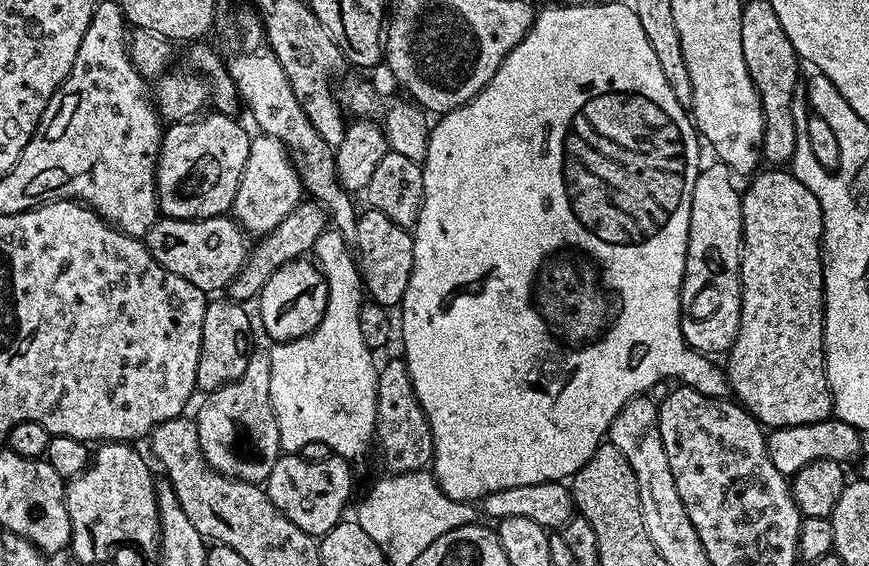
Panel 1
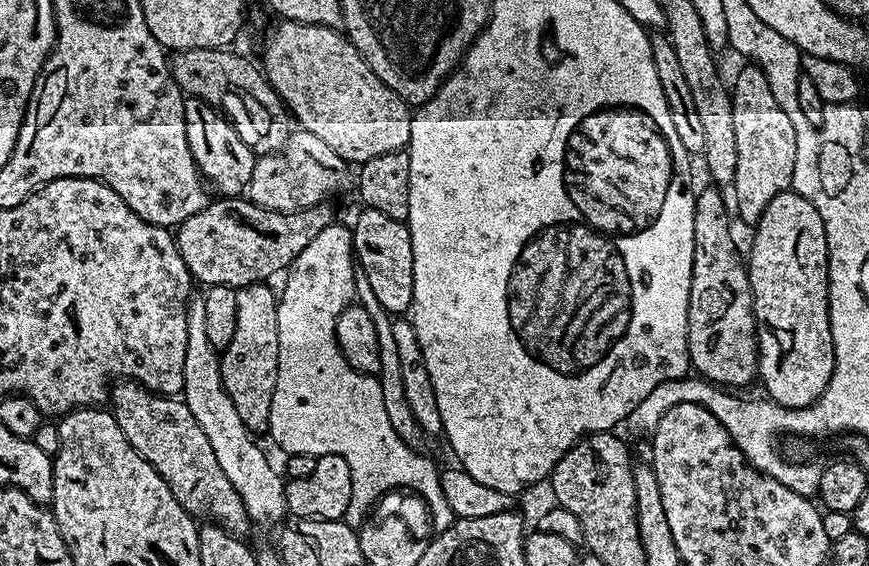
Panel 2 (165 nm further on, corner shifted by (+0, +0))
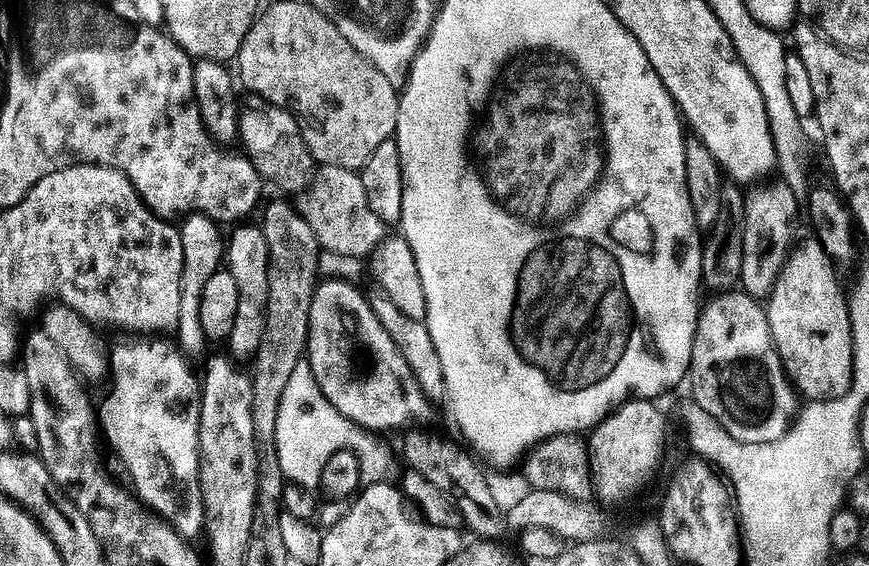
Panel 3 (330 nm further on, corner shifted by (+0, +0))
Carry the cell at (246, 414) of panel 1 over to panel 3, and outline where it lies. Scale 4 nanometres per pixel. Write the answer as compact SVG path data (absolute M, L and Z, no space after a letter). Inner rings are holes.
M248 224L245 228L236 228L226 240L226 271L234 274L234 282L238 285L237 313L234 314L233 329L228 335L226 347L229 355L251 359L260 342L260 334L264 326L268 291L270 291L270 274L268 273L268 247L263 227Z

